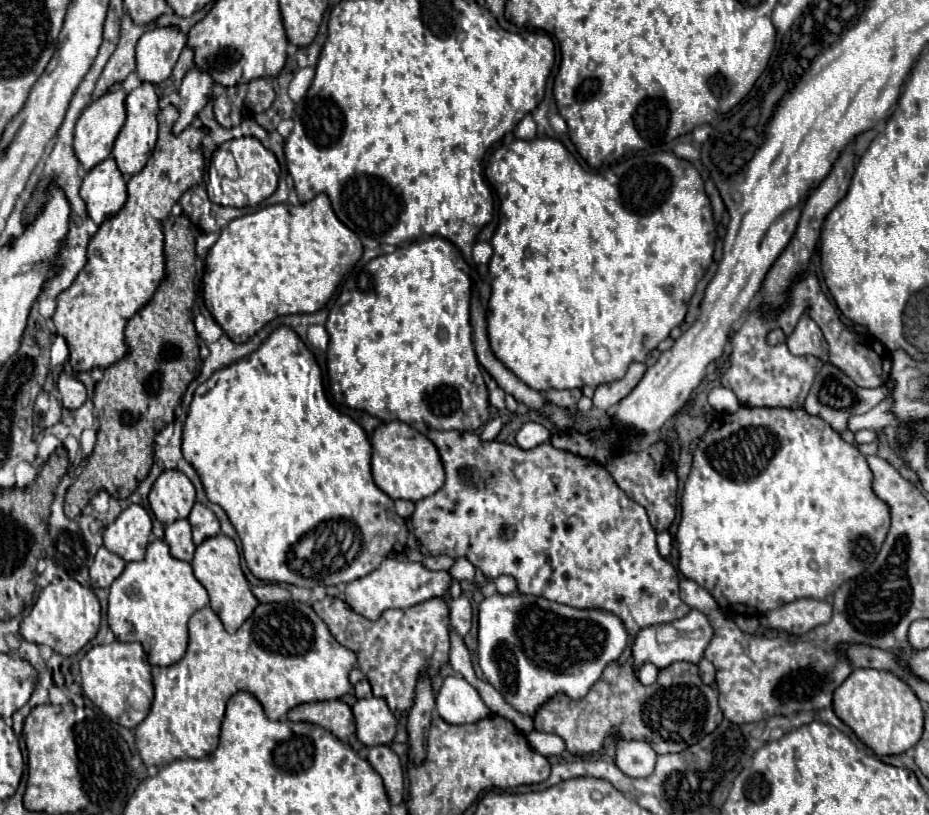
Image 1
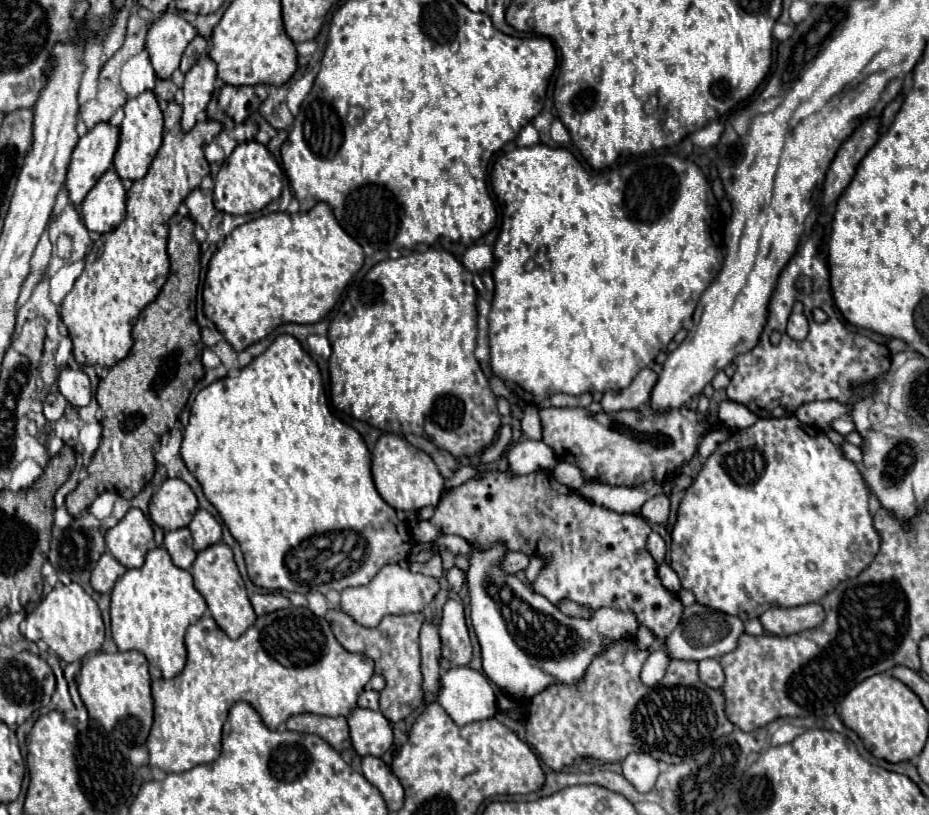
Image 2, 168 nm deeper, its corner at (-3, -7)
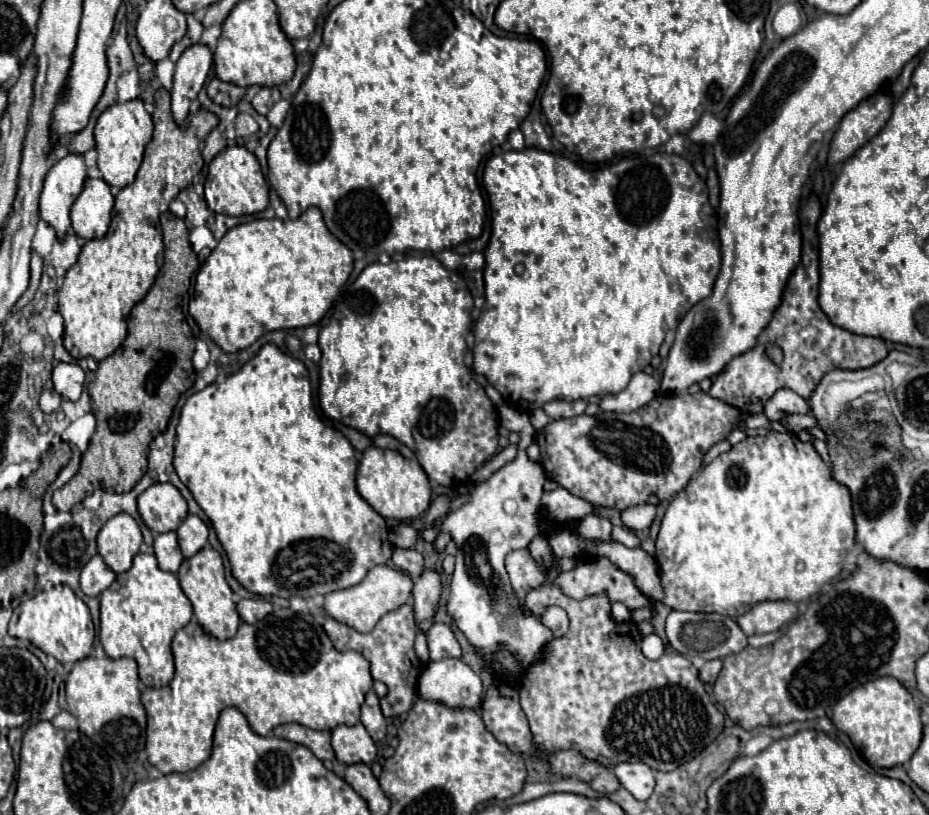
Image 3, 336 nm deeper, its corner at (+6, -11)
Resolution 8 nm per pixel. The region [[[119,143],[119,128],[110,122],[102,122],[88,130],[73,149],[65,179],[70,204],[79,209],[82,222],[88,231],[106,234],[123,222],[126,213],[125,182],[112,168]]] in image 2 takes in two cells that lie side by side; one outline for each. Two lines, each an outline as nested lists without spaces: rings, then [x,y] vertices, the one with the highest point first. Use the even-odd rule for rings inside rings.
[[[102,122],[88,130],[87,133],[78,140],[73,149],[70,164],[65,179],[65,188],[68,193],[70,204],[75,209],[79,209],[83,199],[89,190],[95,186],[99,178],[112,168],[115,151],[119,143],[119,128],[112,126],[110,122]]]
[[[110,168],[89,190],[79,207],[82,222],[88,231],[106,234],[123,222],[127,191],[127,186],[123,188],[123,184],[125,182],[115,169]]]

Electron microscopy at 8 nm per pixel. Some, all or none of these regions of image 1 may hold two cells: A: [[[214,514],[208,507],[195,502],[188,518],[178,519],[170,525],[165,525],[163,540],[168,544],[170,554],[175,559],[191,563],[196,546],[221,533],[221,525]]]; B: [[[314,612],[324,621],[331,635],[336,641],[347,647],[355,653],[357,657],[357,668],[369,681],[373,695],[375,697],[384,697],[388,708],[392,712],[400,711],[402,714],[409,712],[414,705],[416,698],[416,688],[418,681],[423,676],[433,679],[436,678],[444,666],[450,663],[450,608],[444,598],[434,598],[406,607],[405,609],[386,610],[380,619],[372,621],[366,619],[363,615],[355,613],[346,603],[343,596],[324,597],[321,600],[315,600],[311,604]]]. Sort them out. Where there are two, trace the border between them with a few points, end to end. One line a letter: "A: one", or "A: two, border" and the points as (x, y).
A: two, border (187, 518), (191, 528), (192, 541), (196, 545)
B: one

